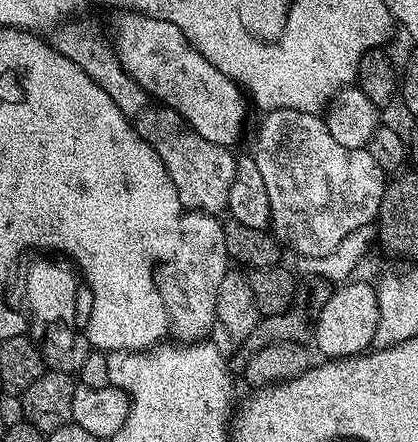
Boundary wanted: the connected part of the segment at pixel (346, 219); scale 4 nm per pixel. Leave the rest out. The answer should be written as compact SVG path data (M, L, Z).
M270 110L262 118L265 119L262 120L261 127L257 130L257 150L254 149L252 155L259 168L259 173L263 175L263 184L267 187L267 200L271 200L272 233L277 241L284 244L288 249L290 246L291 249L298 250L296 253L302 258L327 256L327 252L335 252L335 248L339 248L339 244L343 240L347 240L347 236L351 236L351 232L355 232L355 228L363 228L376 219L379 204L383 200L383 192L385 191L386 171L379 168L375 156L371 156L368 149L352 150L351 148L343 148L343 144L338 144L335 141L335 136L331 136L331 132L327 132L324 117L298 110Z

